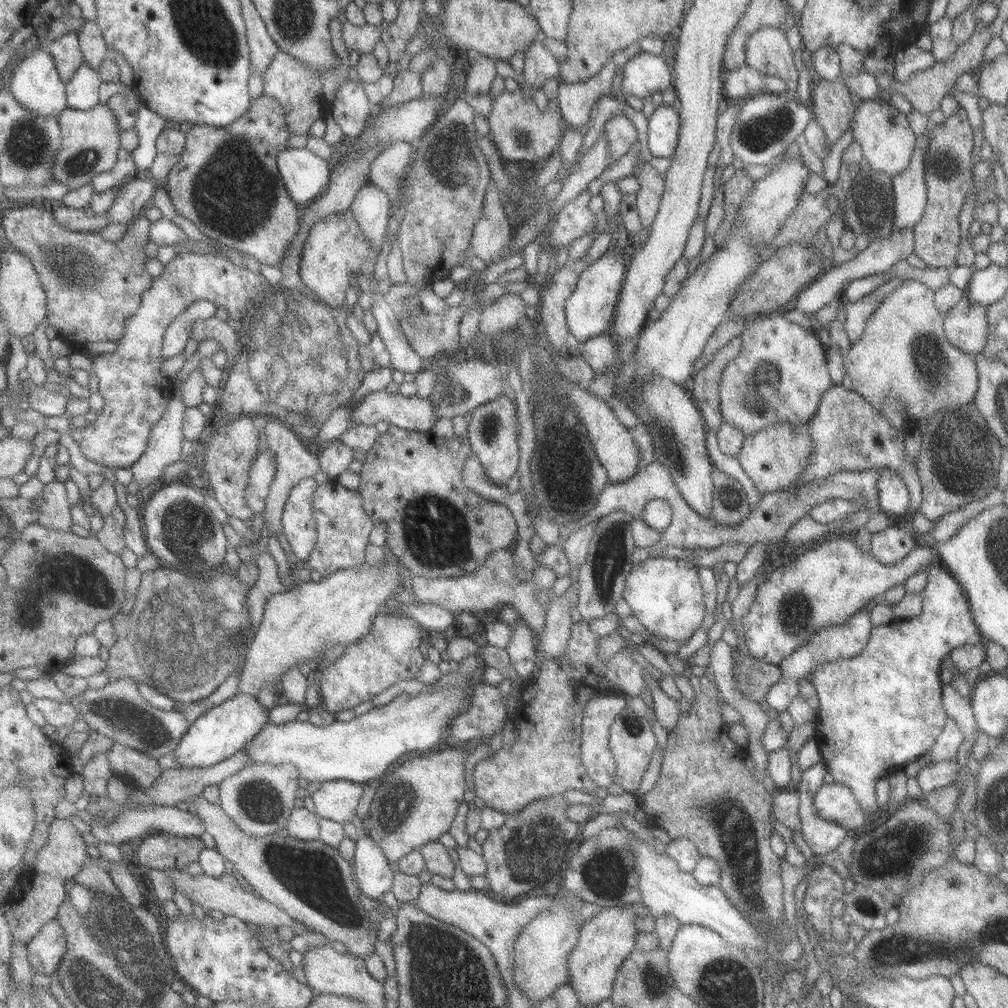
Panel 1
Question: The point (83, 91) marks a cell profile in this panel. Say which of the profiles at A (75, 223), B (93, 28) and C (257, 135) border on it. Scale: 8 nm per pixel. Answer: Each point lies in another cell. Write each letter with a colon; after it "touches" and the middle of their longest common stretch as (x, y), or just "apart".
A: apart
B: touches (92, 66)
C: apart

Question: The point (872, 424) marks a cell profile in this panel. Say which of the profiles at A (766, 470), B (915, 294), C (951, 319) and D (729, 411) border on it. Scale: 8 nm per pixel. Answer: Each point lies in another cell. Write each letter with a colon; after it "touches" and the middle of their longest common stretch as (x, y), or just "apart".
A: touches (806, 459)
B: touches (877, 411)
C: apart
D: touches (816, 405)

